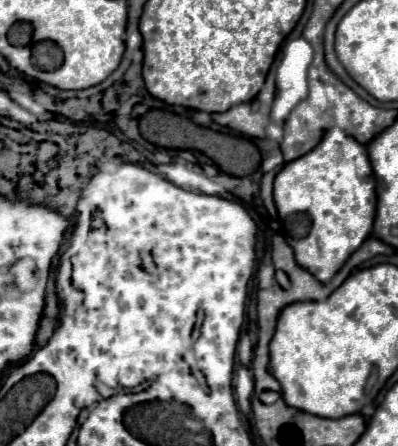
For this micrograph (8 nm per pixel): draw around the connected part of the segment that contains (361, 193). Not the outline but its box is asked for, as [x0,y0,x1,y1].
[274,128,376,282]

